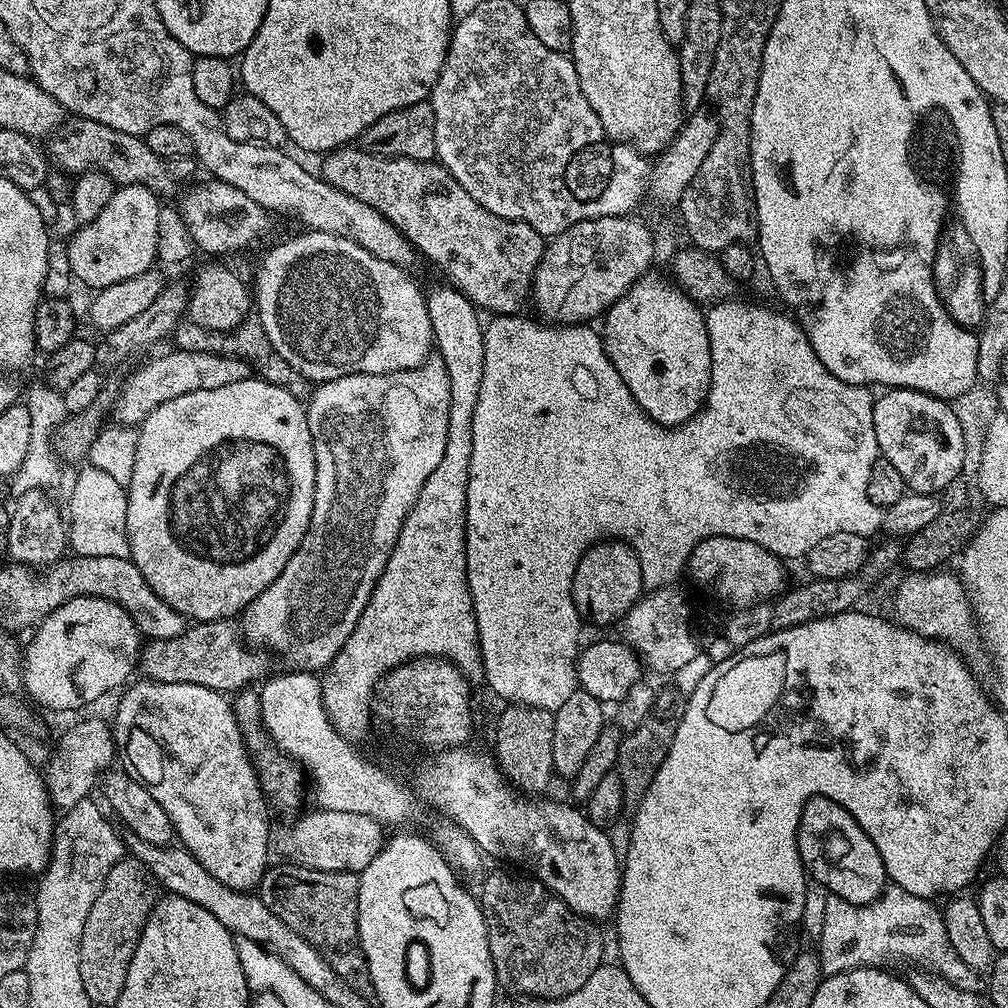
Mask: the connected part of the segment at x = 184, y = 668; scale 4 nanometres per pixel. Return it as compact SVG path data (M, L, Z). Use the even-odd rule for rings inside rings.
M231 619L196 622L185 627L178 638L148 640L138 657L139 667L144 667L143 675L149 680L167 684L197 684L225 694L241 691L251 685L248 684L251 680L259 681L260 664L254 653L244 649L245 641L237 625L235 628L232 623Z

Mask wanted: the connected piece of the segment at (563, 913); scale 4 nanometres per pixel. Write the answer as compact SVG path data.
M489 871L485 875L484 883L478 889L478 903L480 911L484 914L484 921L488 927L488 941L490 942L490 958L494 962L494 970L496 971L497 981L501 985L504 984L512 992L517 992L520 998L535 998L538 1000L557 1000L566 994L570 994L574 990L578 990L578 986L584 985L586 978L590 978L590 974L594 974L594 970L598 970L598 966L605 959L604 956L604 940L600 937L600 932L595 923L587 916L580 916L574 910L570 910L570 906L566 906L566 902L562 902L559 896L555 896L548 887L531 875L515 876L512 872L492 872Z

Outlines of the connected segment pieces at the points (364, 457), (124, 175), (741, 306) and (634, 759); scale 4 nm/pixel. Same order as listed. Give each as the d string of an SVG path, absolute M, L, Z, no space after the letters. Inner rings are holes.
M428 358L417 368L407 368L404 372L350 374L342 378L323 381L307 401L306 411L314 446L314 466L316 467L314 510L310 514L310 526L298 546L298 550L294 550L290 562L286 562L282 574L278 574L278 578L274 578L274 582L270 582L270 586L266 586L266 590L262 590L262 594L258 594L258 598L251 600L247 608L244 609L242 632L249 641L252 639L254 643L269 648L274 655L281 656L284 659L285 669L297 672L316 672L327 669L328 665L332 663L332 659L339 654L340 647L346 642L346 638L350 638L350 634L354 630L358 618L362 618L362 610L366 610L366 602L394 550L394 542L398 542L398 534L402 530L402 522L406 518L406 514L412 509L414 502L418 502L418 494L422 490L422 486L426 486L426 478L430 478L430 474L434 474L434 469L438 467L438 462L442 462L442 454L446 450L446 426L450 418L450 378L446 366L438 358Z
M83 118L70 120L46 140L46 155L59 171L83 174L89 170L99 170L107 173L117 185L137 184L149 188L161 198L167 198L172 191L177 190L178 184L170 176L167 161L150 150L147 139L102 126L102 122Z
M725 298L711 305L712 309L707 309L704 321L708 327L708 337L710 338L710 354L716 352L716 360L712 363L712 371L716 374L716 388L709 386L708 397L712 400L712 408L701 408L692 419L686 421L685 424L677 424L672 426L672 436L640 436L640 413L642 409L636 412L636 407L640 405L638 401L634 404L634 400L628 400L628 393L624 392L626 382L620 384L622 378L618 374L616 367L610 362L610 358L604 349L604 341L601 333L596 332L592 326L545 326L543 323L535 324L532 320L527 320L524 314L515 316L501 316L499 314L491 317L492 321L487 321L484 330L484 345L486 346L486 358L484 359L484 369L482 370L482 390L478 390L478 406L474 410L474 422L472 423L472 433L474 434L474 442L472 443L472 453L470 454L470 482L468 483L468 509L466 510L466 522L468 529L466 530L466 566L468 567L468 585L470 586L470 594L472 595L472 605L474 606L474 614L478 622L478 638L480 639L480 658L482 661L482 673L484 672L484 680L492 687L492 692L496 696L501 696L504 702L514 704L530 704L535 708L545 708L555 713L557 708L562 706L562 702L566 702L566 698L570 698L570 694L577 691L578 681L576 678L576 662L578 656L578 647L576 643L580 640L580 627L582 621L576 612L576 604L572 601L572 579L574 578L574 570L578 570L578 562L582 559L588 549L594 544L601 542L623 542L628 547L633 548L636 557L640 559L642 566L642 578L644 579L645 589L655 590L658 588L666 588L677 583L680 572L682 573L688 567L688 559L694 550L694 546L698 546L698 542L702 542L711 536L729 536L730 538L742 538L743 540L753 540L761 544L766 550L770 550L783 558L785 561L796 560L807 557L808 551L814 546L818 546L818 542L822 542L822 538L830 538L830 534L842 534L849 532L850 534L858 534L865 538L872 538L881 529L881 513L882 510L874 502L870 502L868 497L868 483L870 482L870 470L874 466L874 462L880 456L880 447L878 446L878 438L874 434L874 414L872 413L872 405L874 396L867 387L859 384L847 384L838 379L834 374L830 374L830 370L826 370L826 366L822 366L822 362L818 358L818 354L814 354L814 350L810 346L810 342L806 338L806 334L800 329L800 325L796 323L791 315L783 316L780 312L771 312L768 308L763 308L760 304L747 304L744 300L732 300L733 298Z
M675 690L669 692L661 691L656 698L656 705L652 707L652 712L644 720L635 725L632 733L625 735L620 741L618 758L614 771L622 778L622 790L624 791L625 809L635 810L642 802L650 782L658 774L662 762L668 756L670 746L674 742L674 734L682 722L684 713L685 697Z

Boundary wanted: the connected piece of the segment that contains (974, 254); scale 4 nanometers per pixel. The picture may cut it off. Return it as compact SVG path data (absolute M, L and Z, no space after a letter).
M942 222L938 224L937 241L934 242L932 281L937 303L947 316L967 332L979 333L988 316L988 308L994 302L993 289L987 288L986 270L982 254L974 242L966 222Z

